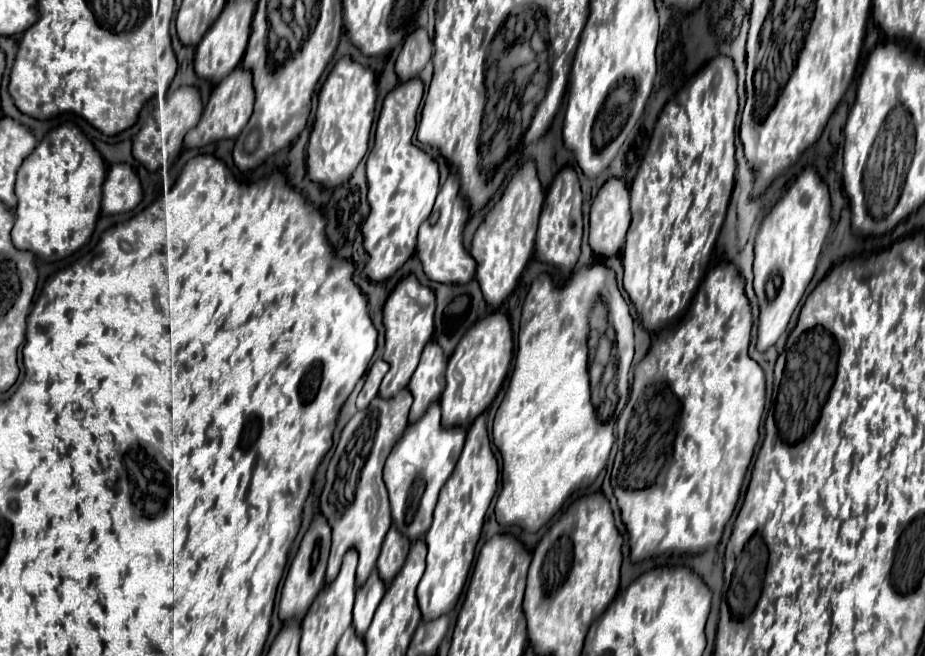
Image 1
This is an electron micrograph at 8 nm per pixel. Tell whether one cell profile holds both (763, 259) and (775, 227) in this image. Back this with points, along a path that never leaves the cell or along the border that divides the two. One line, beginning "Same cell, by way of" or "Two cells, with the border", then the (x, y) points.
Same cell, by way of (768, 244)

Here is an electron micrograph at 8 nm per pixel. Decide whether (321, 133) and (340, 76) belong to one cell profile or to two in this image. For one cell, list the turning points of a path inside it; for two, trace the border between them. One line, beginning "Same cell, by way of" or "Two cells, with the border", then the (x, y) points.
Same cell, by way of (334, 106)

